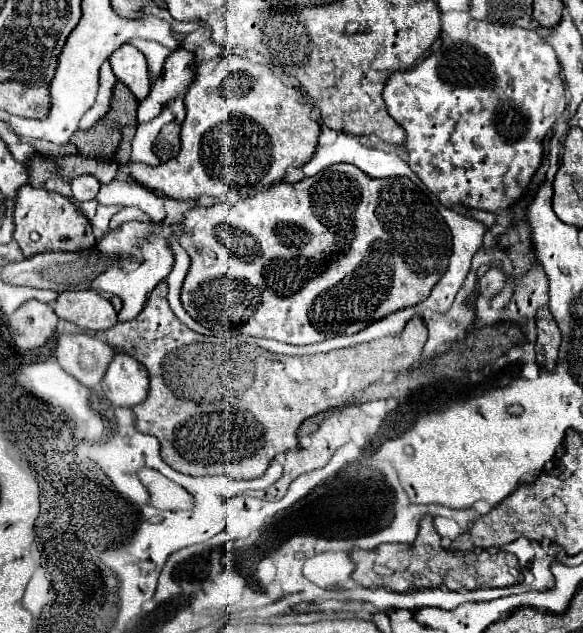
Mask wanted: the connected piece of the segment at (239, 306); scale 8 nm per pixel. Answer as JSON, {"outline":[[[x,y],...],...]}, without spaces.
{"outline":[[[338,164],[338,166],[326,168],[324,172],[312,176],[312,178],[302,178],[296,184],[280,182],[280,184],[268,188],[266,192],[254,194],[246,200],[238,200],[236,204],[228,204],[224,200],[218,200],[208,208],[200,208],[200,206],[190,208],[184,214],[182,232],[178,234],[178,242],[182,244],[182,248],[190,256],[190,268],[188,268],[186,280],[182,284],[180,300],[182,300],[182,306],[186,308],[186,312],[194,320],[198,320],[198,324],[202,324],[210,330],[216,330],[216,332],[238,328],[240,332],[244,332],[248,336],[272,338],[272,340],[280,340],[286,344],[314,344],[314,342],[322,342],[326,338],[340,336],[340,334],[356,334],[368,322],[380,320],[396,310],[402,310],[402,308],[408,308],[408,306],[414,306],[414,304],[426,300],[430,290],[434,288],[434,284],[446,272],[450,250],[452,250],[450,228],[446,226],[440,212],[436,210],[436,206],[432,204],[432,200],[428,198],[428,194],[424,190],[420,190],[408,178],[374,180],[352,164]]]}

